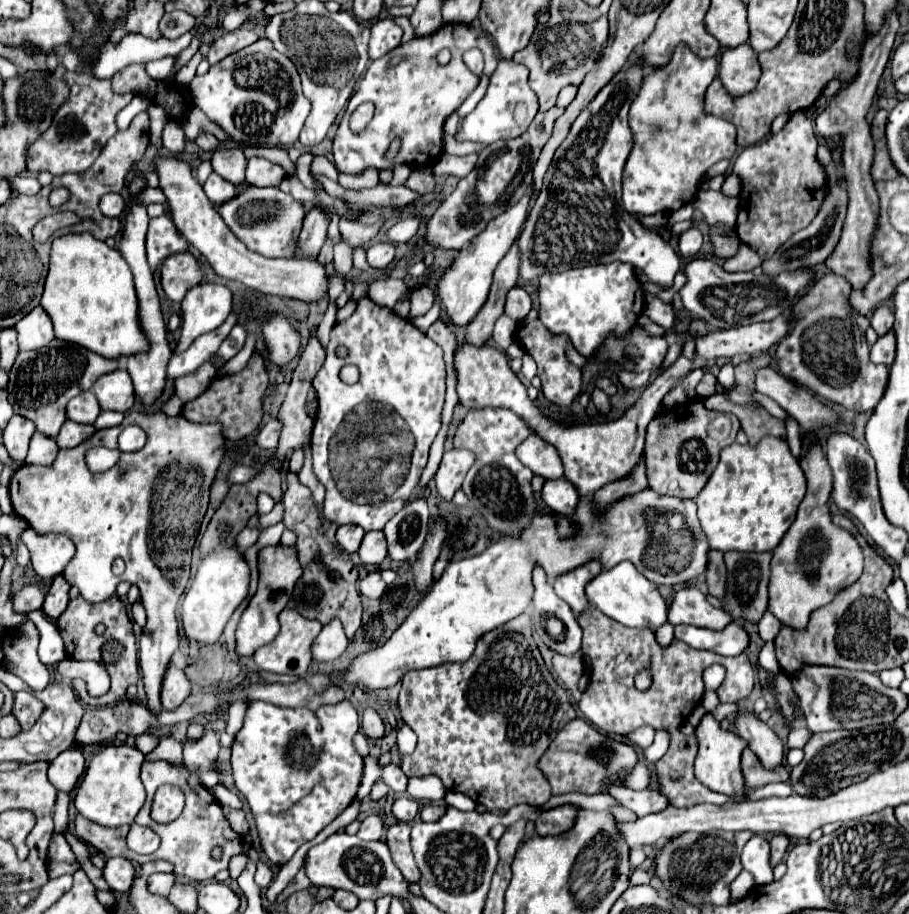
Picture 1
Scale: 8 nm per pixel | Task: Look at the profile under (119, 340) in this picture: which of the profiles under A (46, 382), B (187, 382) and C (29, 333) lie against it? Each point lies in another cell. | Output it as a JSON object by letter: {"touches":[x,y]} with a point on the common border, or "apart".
{"A":{"touches":[87,349]},"B":"apart","C":{"touches":[50,319]}}

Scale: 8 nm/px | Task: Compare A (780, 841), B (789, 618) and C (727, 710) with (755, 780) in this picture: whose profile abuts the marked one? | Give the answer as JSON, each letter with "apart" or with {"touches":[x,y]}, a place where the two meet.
{"A":"apart","B":"apart","C":"apart"}

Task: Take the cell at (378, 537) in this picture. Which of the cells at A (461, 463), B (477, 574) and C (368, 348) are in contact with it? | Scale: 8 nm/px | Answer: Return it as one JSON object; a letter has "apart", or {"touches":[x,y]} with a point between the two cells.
{"A":"apart","B":"apart","C":{"touches":[374,530]}}

